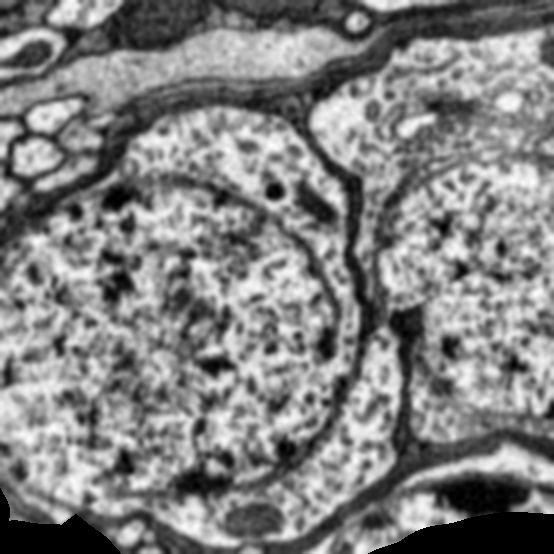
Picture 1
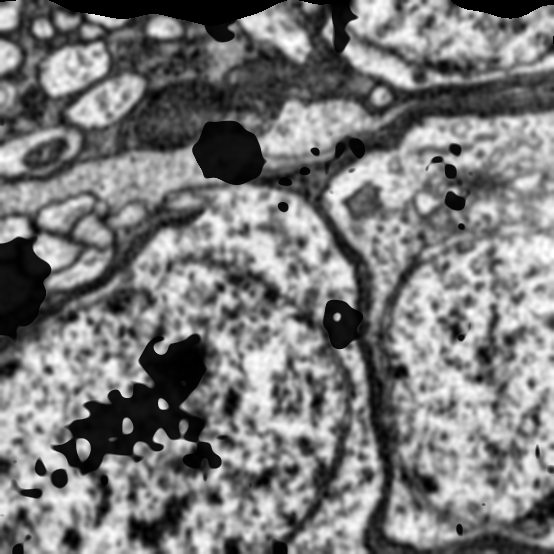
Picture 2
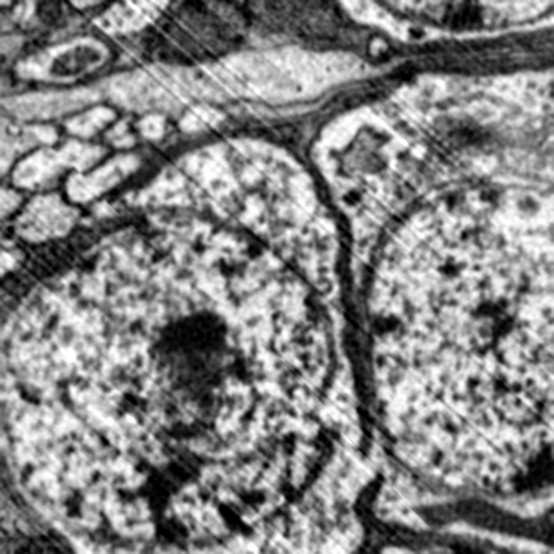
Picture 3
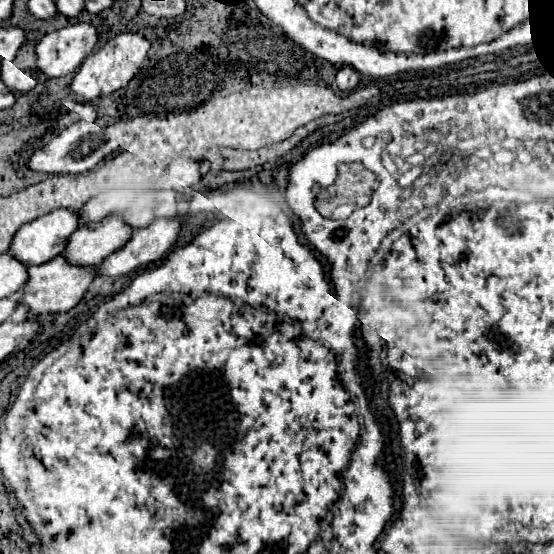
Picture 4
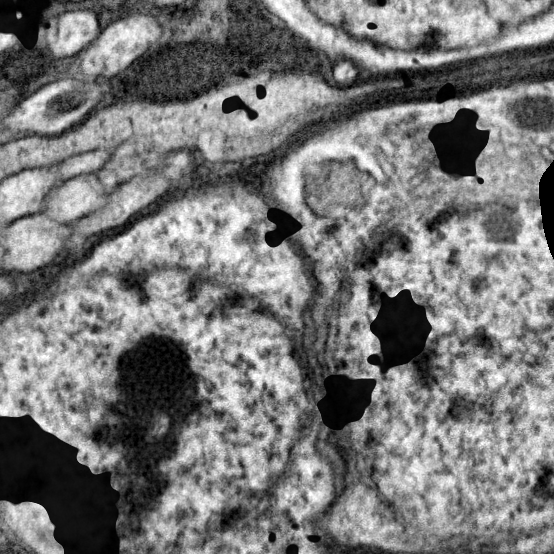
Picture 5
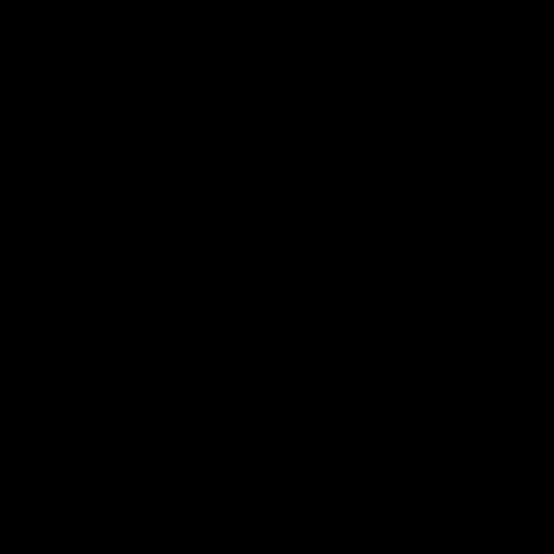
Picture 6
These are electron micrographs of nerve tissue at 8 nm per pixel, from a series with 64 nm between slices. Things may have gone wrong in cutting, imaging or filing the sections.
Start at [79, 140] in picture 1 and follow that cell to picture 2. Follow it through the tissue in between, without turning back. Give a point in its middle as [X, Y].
[92, 230]

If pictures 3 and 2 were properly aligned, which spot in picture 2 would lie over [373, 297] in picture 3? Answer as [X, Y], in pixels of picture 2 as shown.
[385, 343]

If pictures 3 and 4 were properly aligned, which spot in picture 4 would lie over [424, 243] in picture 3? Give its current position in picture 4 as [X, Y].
[415, 274]

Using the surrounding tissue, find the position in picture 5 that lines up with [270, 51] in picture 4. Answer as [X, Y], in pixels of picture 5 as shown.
[270, 45]

